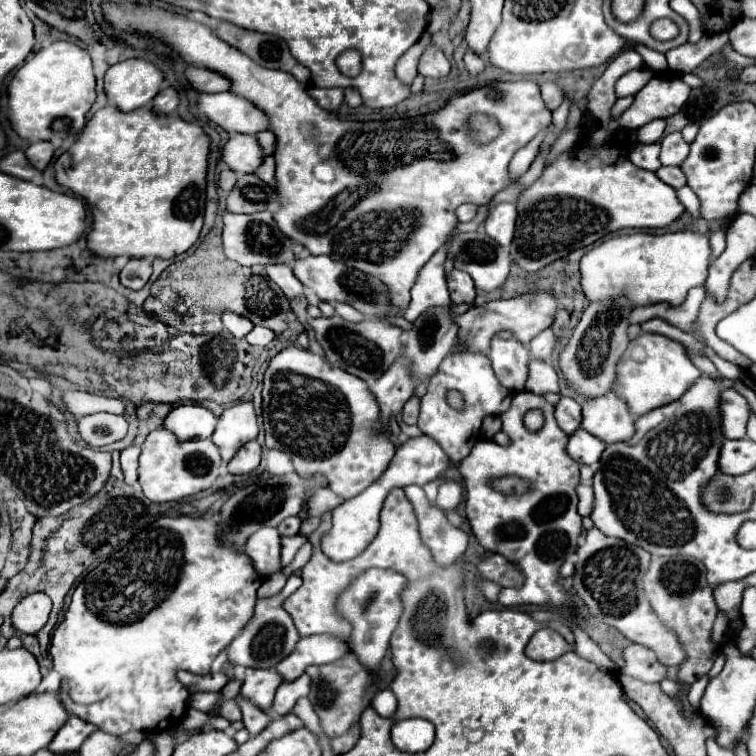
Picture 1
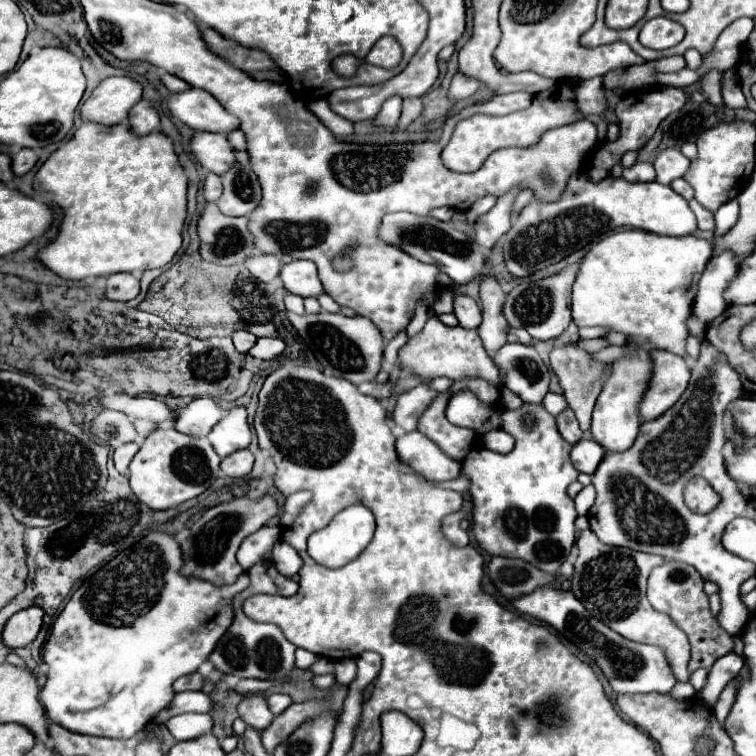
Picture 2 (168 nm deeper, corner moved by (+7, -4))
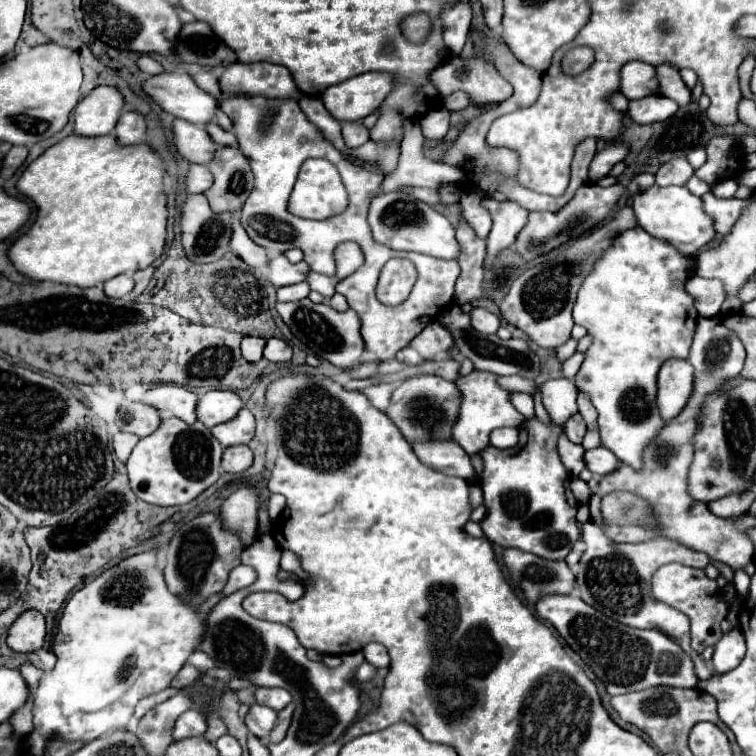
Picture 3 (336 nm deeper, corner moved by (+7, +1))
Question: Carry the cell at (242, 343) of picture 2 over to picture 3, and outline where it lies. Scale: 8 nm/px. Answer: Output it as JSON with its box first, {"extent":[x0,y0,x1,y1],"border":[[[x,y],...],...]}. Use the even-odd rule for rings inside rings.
{"extent":[241,336,265,362],"border":[[[245,336],[245,338],[241,340],[243,358],[247,358],[249,362],[259,362],[261,356],[263,356],[263,342],[265,342],[265,338],[259,338],[259,336]]]}

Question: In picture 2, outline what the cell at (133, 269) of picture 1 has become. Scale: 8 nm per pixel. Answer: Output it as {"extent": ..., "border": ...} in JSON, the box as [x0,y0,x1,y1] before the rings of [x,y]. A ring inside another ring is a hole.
{"extent":[105,273,139,301],"border":[[[131,273],[109,275],[105,295],[111,301],[131,301],[139,295],[139,279]]]}

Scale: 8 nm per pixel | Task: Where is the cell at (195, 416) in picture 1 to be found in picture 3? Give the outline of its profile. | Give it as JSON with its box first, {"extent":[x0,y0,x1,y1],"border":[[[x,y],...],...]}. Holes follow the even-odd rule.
{"extent":[197,390,243,428],"border":[[[209,390],[197,402],[197,420],[203,422],[207,428],[215,424],[231,420],[243,406],[243,400],[235,392],[227,390]]]}

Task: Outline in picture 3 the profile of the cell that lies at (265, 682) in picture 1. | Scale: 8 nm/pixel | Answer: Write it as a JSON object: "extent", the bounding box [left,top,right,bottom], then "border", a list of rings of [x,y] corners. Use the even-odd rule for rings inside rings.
{"extent":[245,704,277,738],"border":[[[253,704],[245,716],[245,724],[249,732],[259,738],[265,738],[273,730],[275,720],[277,720],[277,712],[263,704]]]}

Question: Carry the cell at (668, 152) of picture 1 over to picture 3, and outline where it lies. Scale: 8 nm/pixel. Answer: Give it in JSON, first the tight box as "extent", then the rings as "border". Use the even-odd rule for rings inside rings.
{"extent":[657,156,693,186],"border":[[[685,156],[673,158],[669,162],[665,162],[659,170],[657,170],[657,186],[683,186],[691,176],[693,176],[693,168],[687,162]]]}

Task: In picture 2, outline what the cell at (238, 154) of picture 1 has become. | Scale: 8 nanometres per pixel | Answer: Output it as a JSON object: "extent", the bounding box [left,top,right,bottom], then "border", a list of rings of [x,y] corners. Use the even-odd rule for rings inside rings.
{"extent":[189,131,235,175],"border":[[[199,131],[193,135],[189,149],[203,169],[217,175],[223,175],[235,163],[235,151],[221,133]]]}

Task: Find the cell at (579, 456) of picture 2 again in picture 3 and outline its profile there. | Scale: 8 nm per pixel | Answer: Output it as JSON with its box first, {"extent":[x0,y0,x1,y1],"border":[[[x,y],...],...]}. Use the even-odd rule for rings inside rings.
{"extent":[585,446,619,476],"border":[[[605,446],[585,450],[585,466],[587,466],[593,474],[603,476],[603,474],[615,470],[617,464],[619,464],[619,460],[617,460],[615,454],[611,454],[611,450],[607,450]]]}

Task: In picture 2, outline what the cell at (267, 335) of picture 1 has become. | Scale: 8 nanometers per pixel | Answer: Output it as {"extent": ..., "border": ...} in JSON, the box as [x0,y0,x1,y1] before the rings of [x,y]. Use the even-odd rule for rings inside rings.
{"extent":[249,337,285,359],"border":[[[261,337],[257,339],[255,347],[249,351],[249,355],[257,359],[277,359],[285,349],[285,343],[281,339],[271,339],[271,337]]]}

